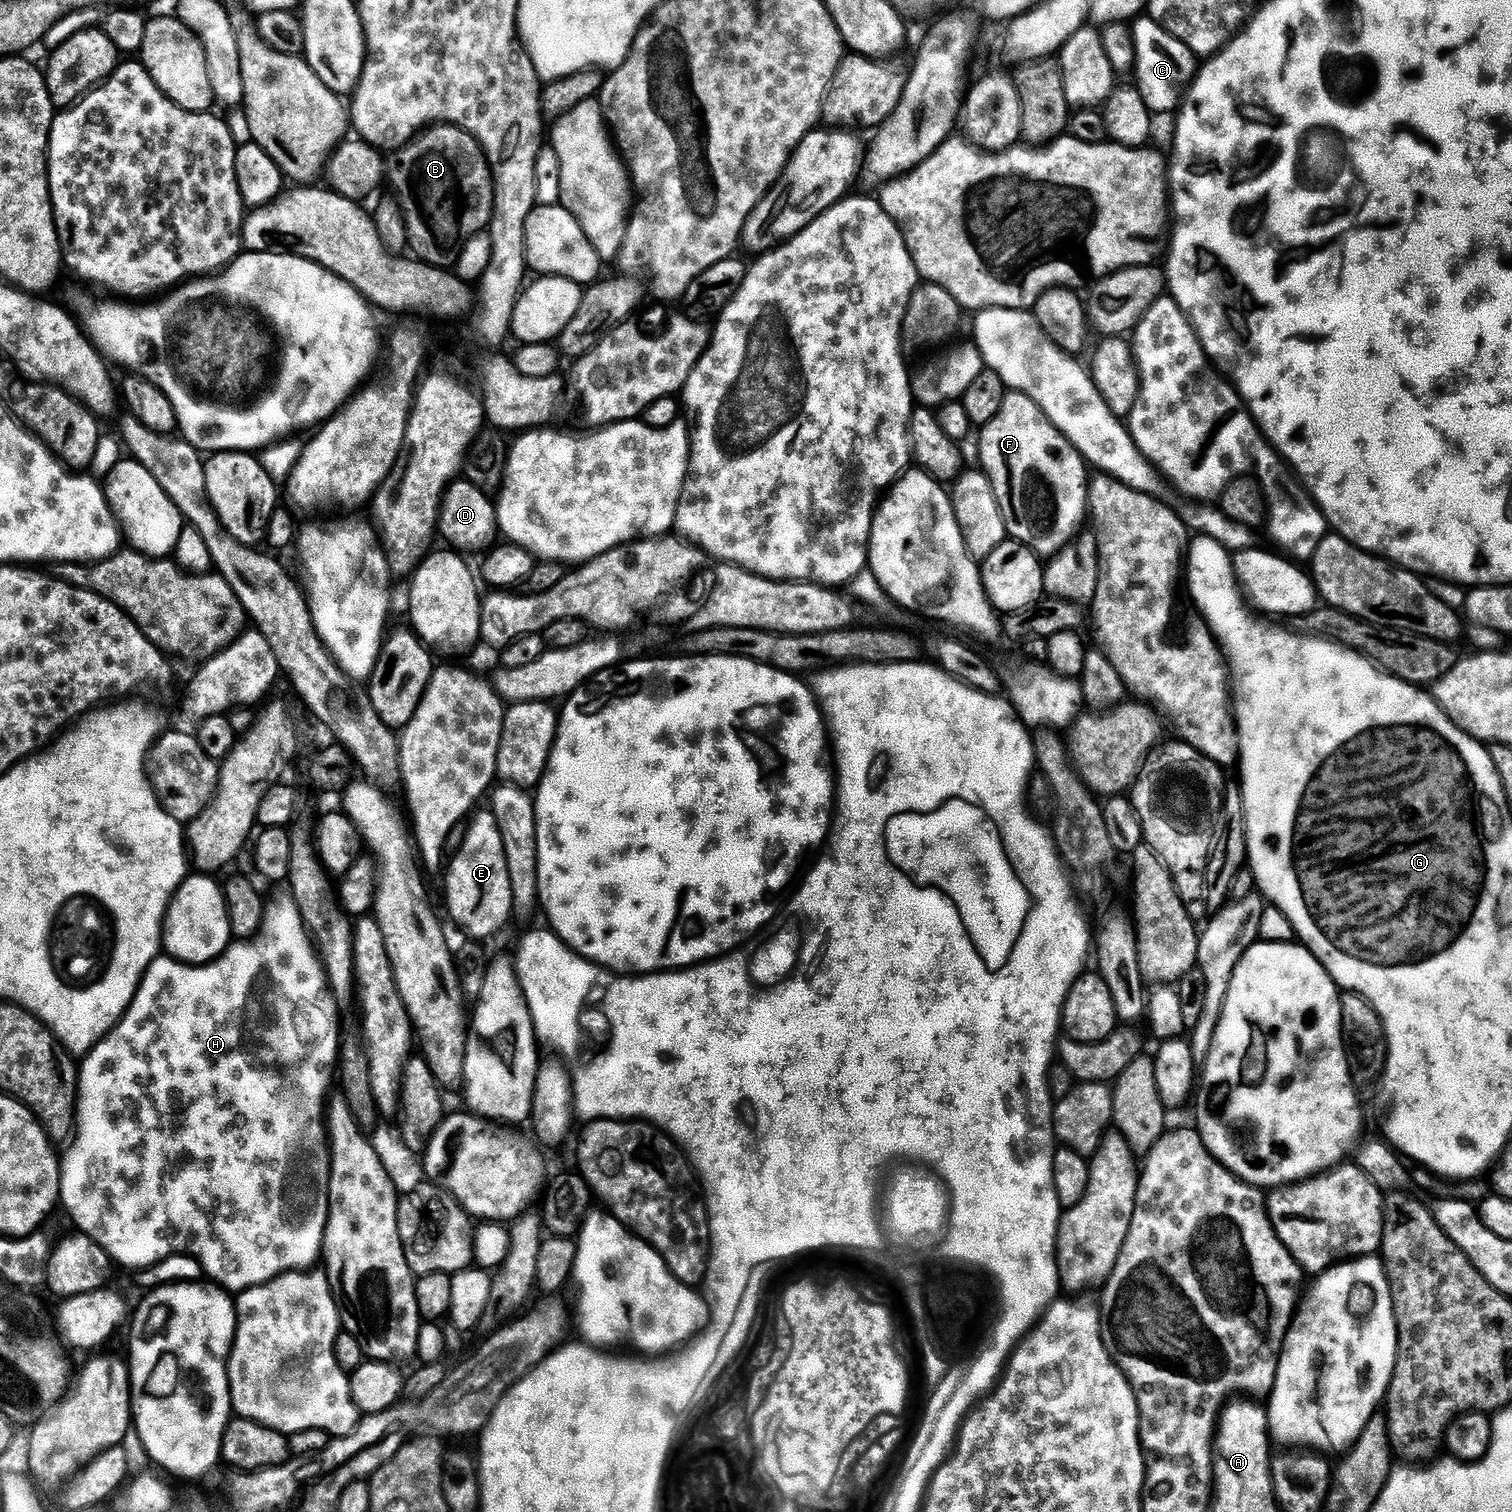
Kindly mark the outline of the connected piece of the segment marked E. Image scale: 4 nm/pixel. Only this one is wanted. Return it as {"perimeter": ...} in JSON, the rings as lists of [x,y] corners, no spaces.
{"perimeter":[[[491,810],[478,812],[467,821],[466,838],[451,857],[452,865],[449,863],[446,868],[448,912],[452,915],[453,922],[465,932],[465,937],[477,942],[487,942],[486,940],[498,935],[507,926],[508,919],[513,919],[514,913],[510,873],[507,870],[506,852],[498,822]]]}

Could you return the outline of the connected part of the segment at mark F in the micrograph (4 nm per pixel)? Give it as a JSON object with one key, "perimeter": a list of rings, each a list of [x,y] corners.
{"perimeter":[[[1009,391],[1002,402],[1002,410],[979,429],[980,464],[979,467],[990,478],[994,486],[994,498],[1002,510],[1005,533],[1011,539],[1022,542],[1041,558],[1050,558],[1058,550],[1065,548],[1073,536],[1081,531],[1088,512],[1088,485],[1090,472],[1083,457],[1075,446],[1050,422],[1050,418],[1039,406],[1021,392]]]}

